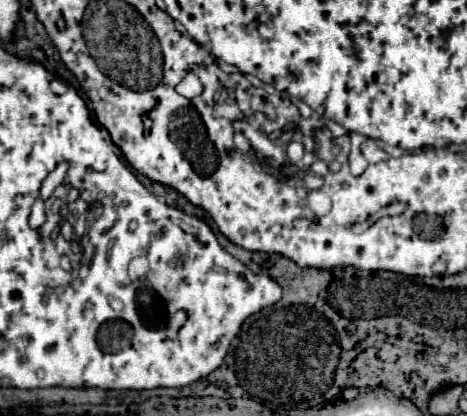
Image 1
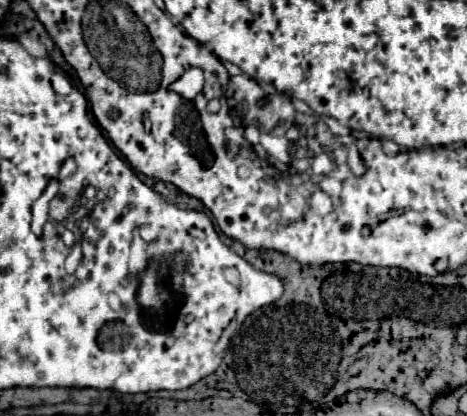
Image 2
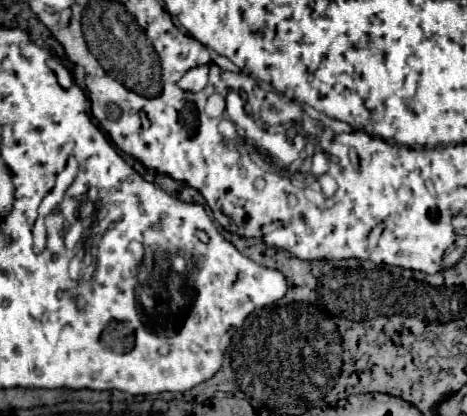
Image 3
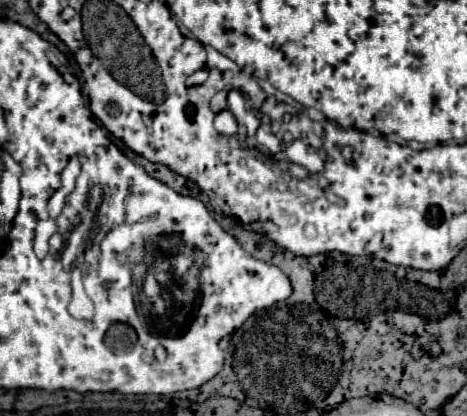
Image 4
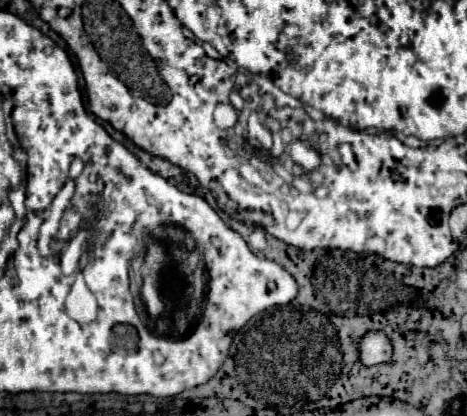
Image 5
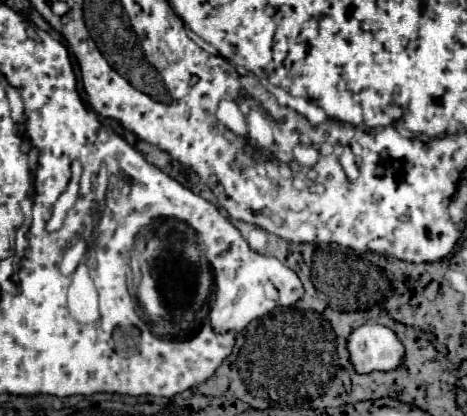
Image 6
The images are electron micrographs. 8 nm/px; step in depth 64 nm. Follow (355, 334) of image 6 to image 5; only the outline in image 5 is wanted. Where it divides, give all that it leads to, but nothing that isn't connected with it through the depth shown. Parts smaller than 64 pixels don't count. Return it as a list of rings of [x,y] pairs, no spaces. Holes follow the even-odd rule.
[[[368,330],[358,342],[358,354],[360,354],[360,362],[370,368],[376,364],[390,362],[394,348],[390,338],[382,330]]]

